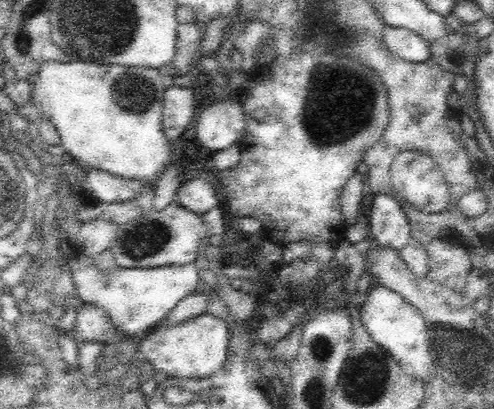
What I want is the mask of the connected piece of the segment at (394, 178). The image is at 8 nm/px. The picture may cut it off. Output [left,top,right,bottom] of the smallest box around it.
[389,150,450,214]

